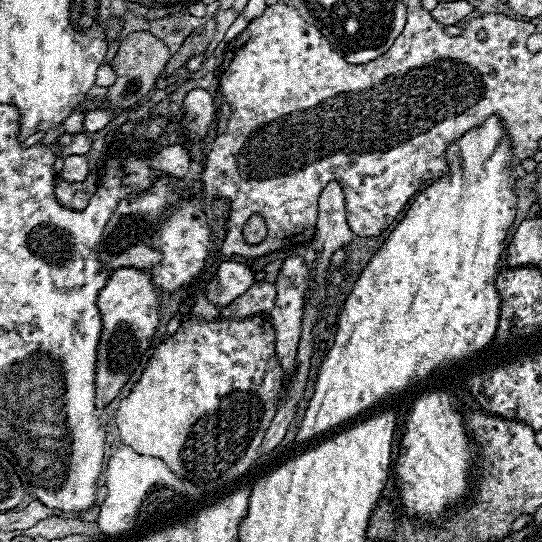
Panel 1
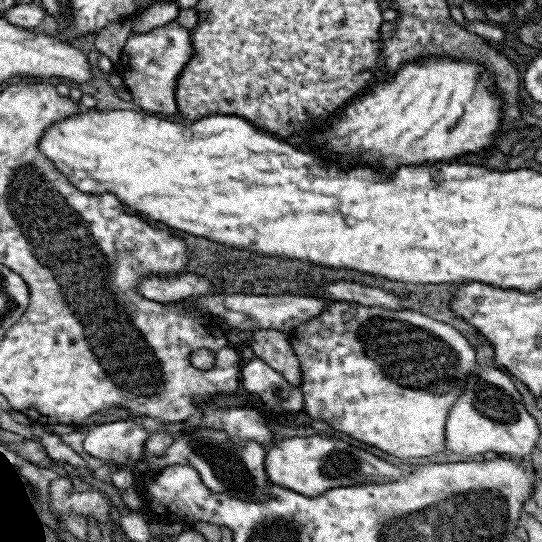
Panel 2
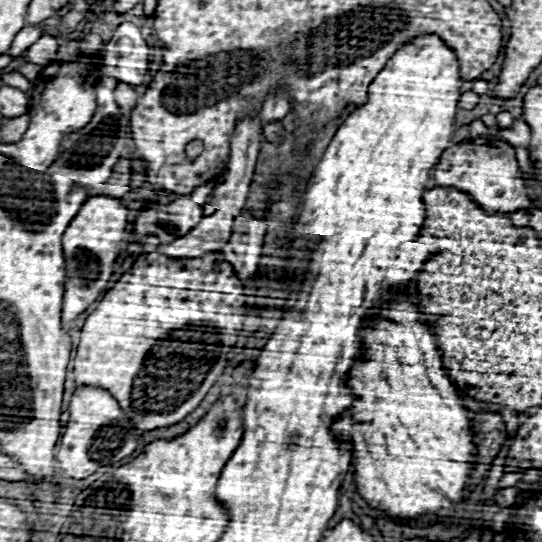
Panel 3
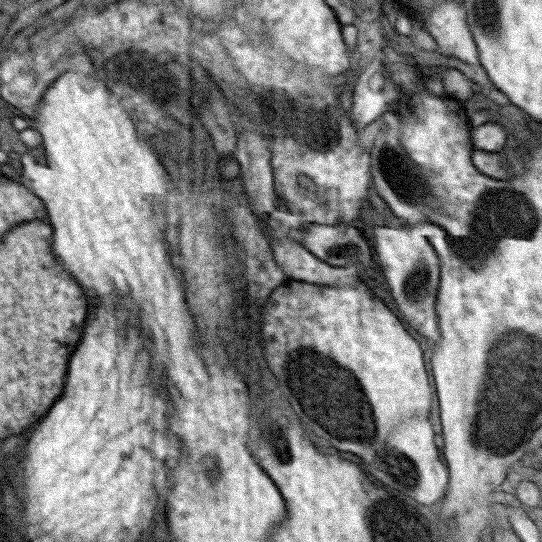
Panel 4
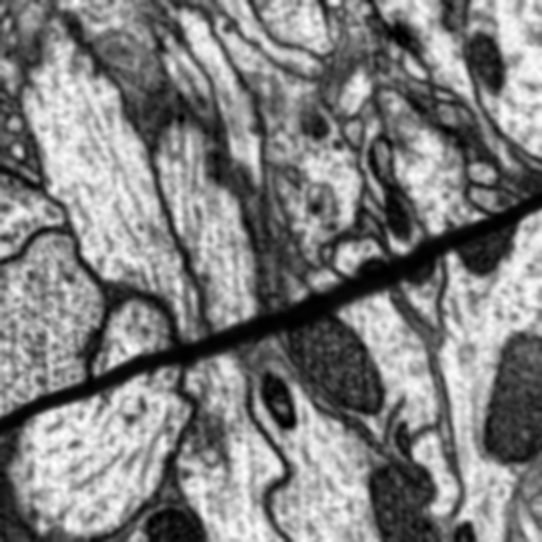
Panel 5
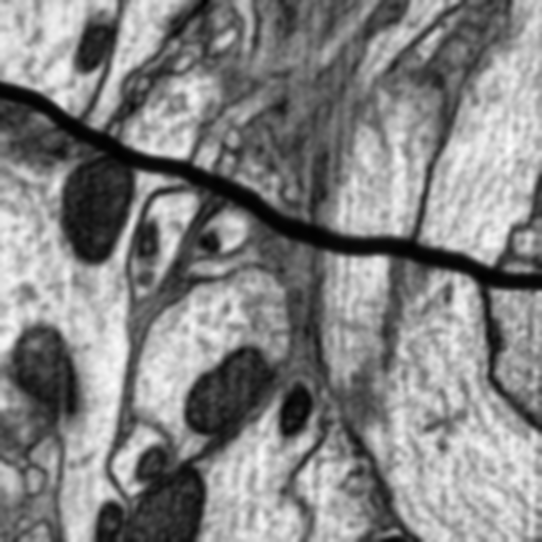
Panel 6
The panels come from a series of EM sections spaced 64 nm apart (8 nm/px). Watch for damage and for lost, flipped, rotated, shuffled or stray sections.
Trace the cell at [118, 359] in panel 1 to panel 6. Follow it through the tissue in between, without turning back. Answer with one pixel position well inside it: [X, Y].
[170, 216]

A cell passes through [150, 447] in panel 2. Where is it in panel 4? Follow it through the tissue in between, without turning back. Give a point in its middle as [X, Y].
[367, 139]

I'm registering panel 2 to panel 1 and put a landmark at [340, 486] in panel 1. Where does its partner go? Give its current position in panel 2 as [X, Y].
[468, 204]

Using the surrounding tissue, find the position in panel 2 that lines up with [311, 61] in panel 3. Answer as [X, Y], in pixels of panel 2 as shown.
[86, 260]

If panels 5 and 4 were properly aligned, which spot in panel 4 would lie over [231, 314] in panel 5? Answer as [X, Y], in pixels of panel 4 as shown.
[209, 305]

